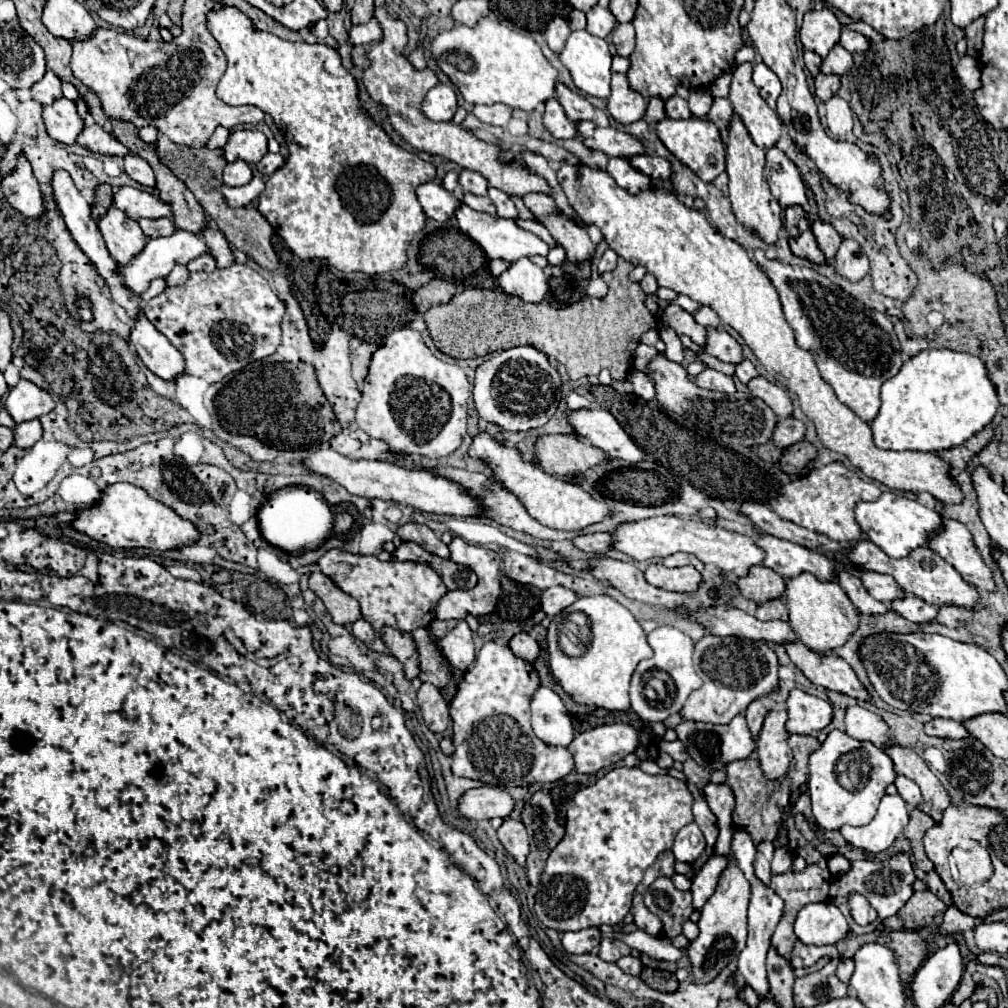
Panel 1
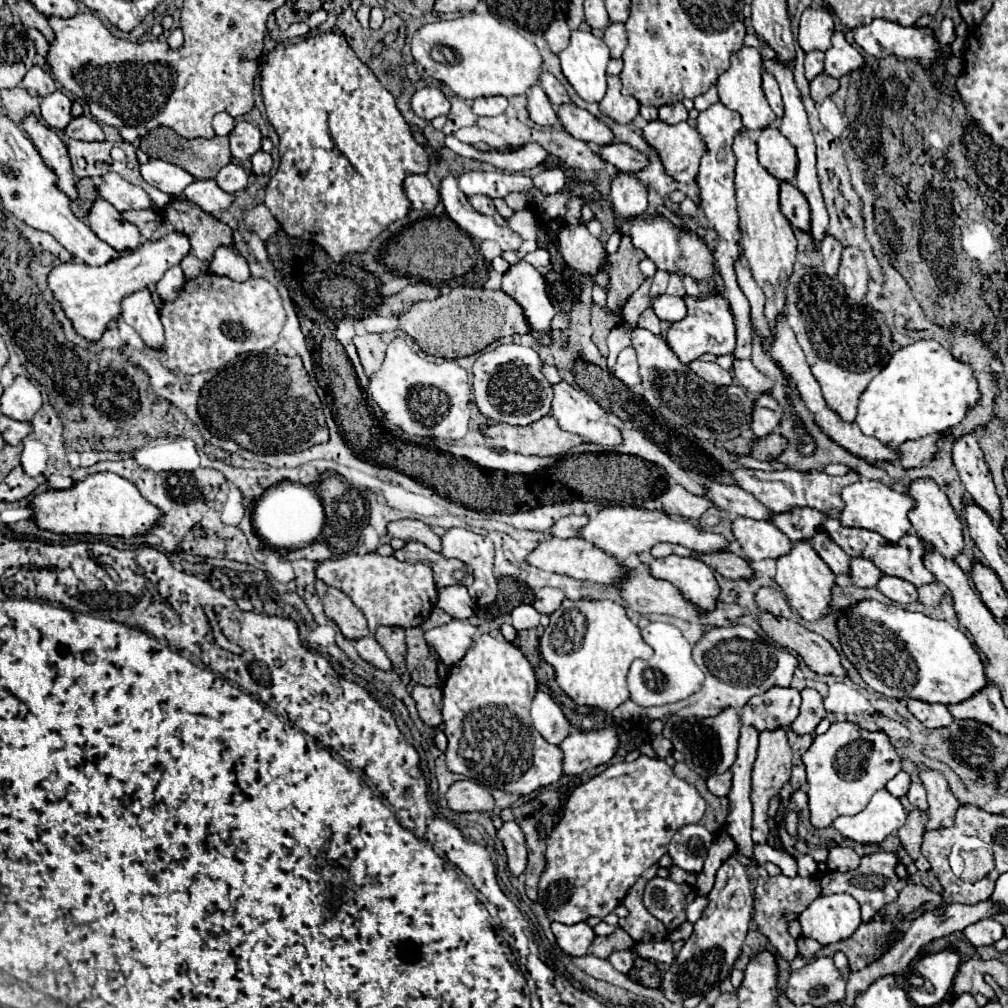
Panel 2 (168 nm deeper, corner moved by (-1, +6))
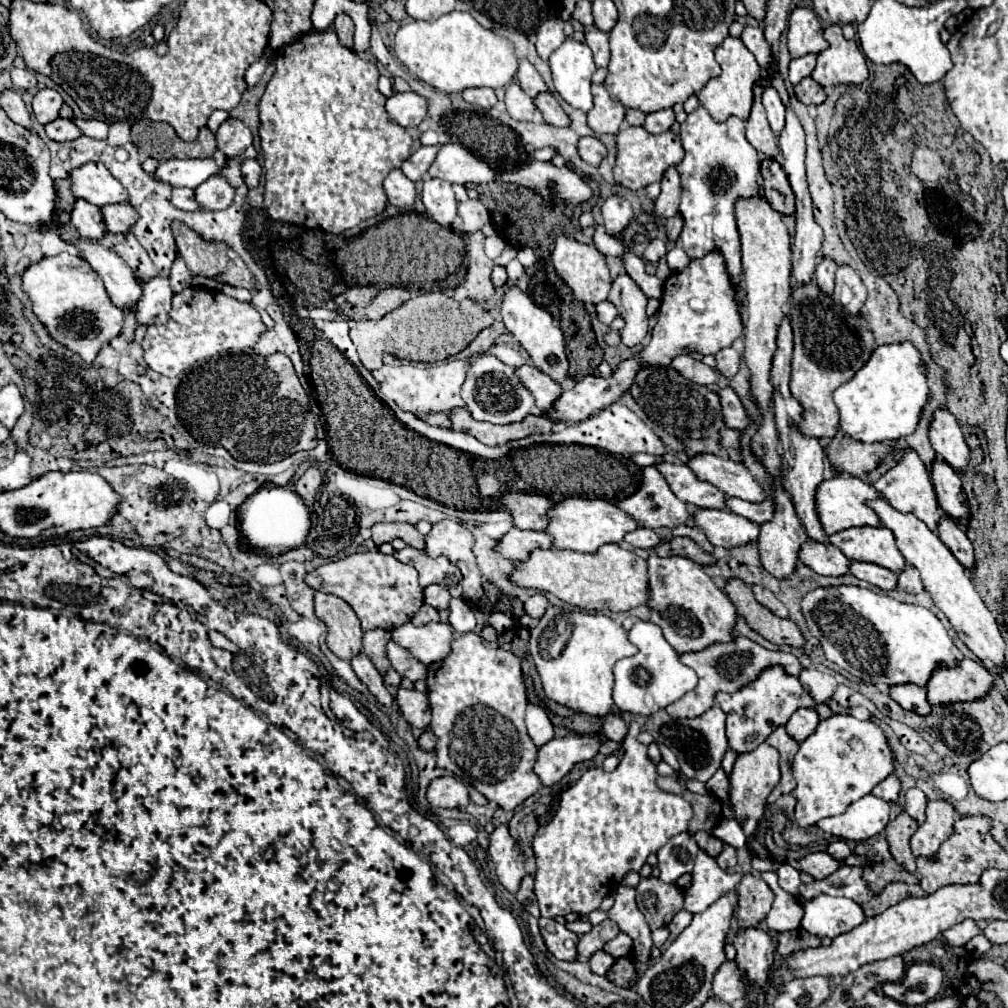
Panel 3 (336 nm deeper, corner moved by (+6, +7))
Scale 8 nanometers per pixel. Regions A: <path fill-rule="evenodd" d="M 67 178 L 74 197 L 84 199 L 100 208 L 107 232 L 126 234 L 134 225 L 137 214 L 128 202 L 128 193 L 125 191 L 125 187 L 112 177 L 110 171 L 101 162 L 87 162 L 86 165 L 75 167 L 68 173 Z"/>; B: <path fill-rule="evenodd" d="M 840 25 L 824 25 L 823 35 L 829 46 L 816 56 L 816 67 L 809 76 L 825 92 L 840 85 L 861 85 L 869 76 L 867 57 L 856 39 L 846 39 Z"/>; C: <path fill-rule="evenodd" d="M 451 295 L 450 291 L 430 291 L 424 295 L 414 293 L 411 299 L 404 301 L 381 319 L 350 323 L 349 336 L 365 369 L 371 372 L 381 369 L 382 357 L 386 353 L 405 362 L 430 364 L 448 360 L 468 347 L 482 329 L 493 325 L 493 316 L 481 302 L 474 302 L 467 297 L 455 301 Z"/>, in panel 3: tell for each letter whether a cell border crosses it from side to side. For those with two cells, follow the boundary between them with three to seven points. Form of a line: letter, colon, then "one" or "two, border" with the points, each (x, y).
A: two, border (127, 202), (112, 202), (99, 207)
B: one
C: one

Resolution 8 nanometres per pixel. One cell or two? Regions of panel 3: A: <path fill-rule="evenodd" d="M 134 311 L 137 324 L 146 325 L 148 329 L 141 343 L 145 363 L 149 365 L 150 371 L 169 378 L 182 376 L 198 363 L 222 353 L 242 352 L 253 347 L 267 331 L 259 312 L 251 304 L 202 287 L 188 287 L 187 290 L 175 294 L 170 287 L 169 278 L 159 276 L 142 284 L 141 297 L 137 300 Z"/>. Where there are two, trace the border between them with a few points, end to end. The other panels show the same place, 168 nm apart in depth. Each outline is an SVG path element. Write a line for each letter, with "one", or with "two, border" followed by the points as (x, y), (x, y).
A: two, border (175, 294), (171, 299), (166, 322), (147, 327)

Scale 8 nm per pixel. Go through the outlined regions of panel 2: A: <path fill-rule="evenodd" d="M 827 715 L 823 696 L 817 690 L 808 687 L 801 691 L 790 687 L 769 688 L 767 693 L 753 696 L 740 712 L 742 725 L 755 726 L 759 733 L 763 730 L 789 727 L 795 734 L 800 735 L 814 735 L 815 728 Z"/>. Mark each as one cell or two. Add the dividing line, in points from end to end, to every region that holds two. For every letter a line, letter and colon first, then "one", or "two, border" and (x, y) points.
A: two, border (800, 691), (799, 711), (789, 726)

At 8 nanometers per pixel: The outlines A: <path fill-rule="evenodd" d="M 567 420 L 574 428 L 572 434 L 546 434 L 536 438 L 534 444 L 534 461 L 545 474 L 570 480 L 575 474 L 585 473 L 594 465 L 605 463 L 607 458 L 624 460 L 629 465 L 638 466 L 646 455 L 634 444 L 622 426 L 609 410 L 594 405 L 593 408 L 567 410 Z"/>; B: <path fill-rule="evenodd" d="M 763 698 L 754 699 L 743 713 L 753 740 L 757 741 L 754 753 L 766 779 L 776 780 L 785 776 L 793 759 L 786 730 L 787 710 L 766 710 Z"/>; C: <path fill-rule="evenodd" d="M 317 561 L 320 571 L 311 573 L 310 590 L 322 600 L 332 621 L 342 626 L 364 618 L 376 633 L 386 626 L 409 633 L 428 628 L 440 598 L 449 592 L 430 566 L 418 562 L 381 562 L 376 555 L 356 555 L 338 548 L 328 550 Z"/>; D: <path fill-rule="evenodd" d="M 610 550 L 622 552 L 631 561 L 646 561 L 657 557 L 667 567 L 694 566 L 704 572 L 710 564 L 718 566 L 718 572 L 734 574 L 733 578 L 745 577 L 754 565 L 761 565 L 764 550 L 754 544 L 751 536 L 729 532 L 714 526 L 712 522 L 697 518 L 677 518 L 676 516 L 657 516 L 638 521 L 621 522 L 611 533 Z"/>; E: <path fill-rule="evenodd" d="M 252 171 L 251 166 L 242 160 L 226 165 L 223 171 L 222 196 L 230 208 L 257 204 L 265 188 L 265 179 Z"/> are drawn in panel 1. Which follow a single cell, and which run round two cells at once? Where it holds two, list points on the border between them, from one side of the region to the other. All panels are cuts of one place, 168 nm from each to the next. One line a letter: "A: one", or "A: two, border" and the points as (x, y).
A: two, border (574, 433), (587, 439), (607, 457)
B: two, border (768, 712), (763, 719), (757, 741)
C: two, border (320, 571), (327, 575), (358, 604), (362, 617)
D: two, border (660, 560), (672, 553), (686, 551), (693, 553), (706, 567)
E: two, border (254, 174), (250, 181), (242, 185), (224, 185)

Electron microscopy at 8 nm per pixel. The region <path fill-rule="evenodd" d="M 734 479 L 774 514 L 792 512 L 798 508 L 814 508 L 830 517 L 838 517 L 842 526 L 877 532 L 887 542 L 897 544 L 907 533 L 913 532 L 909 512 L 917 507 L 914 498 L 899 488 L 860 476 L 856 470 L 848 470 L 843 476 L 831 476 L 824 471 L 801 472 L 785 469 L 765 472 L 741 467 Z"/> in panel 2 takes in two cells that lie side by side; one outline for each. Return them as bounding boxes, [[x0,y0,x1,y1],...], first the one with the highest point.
[[734,467,862,517],[838,477,917,544]]

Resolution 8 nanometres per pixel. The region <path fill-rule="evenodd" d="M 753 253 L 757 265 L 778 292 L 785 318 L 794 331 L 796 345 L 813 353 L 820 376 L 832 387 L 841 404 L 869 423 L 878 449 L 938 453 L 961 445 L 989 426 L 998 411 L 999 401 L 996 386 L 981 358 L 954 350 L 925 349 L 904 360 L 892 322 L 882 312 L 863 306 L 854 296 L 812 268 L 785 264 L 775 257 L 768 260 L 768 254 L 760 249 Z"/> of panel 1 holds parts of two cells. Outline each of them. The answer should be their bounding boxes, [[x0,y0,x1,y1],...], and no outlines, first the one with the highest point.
[[753,249,904,423],[869,349,999,453]]

